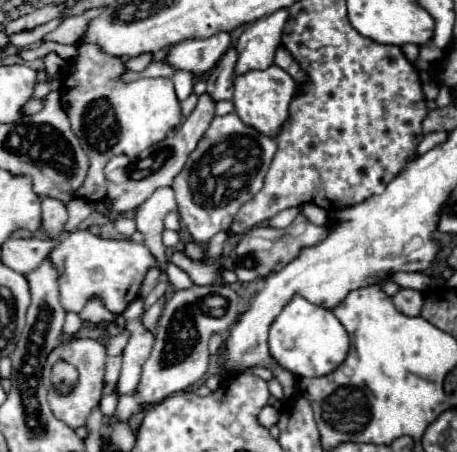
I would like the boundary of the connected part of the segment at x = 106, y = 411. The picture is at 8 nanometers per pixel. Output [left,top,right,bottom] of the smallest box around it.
[99,394,117,416]

